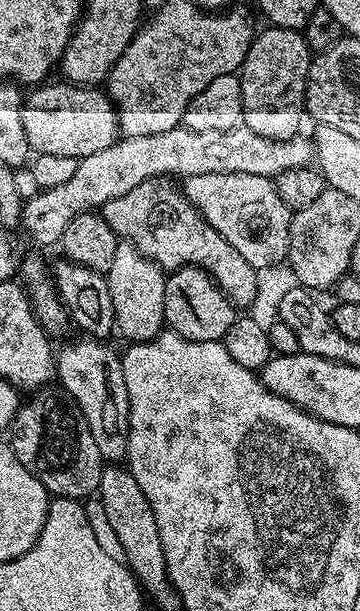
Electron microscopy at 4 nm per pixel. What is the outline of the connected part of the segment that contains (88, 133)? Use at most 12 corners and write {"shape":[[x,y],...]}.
{"shape":[[36,86],[21,119],[35,155],[109,149],[115,104],[94,86]]}

